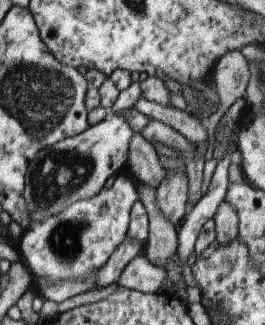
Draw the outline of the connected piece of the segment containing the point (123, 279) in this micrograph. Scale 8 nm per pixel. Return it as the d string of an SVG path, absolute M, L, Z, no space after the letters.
M143 256L125 265L117 284L119 287L142 294L156 294L167 279L164 269L151 266Z

